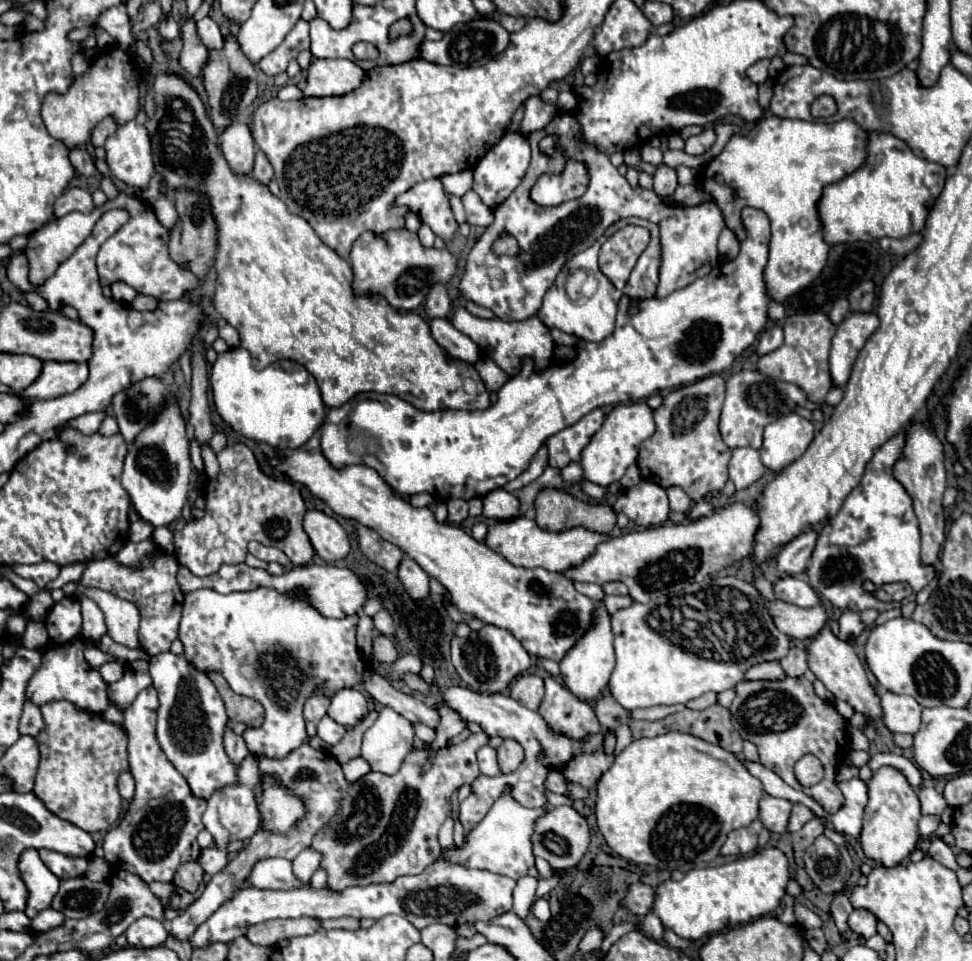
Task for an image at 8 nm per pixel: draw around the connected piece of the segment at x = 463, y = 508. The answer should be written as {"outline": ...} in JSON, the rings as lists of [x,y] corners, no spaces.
{"outline":[[[450,499],[446,505],[450,525],[460,525],[468,517],[468,503],[464,499]]]}

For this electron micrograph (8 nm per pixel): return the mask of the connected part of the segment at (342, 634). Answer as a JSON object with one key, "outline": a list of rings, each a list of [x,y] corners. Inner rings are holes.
{"outline":[[[196,589],[186,593],[184,599],[180,641],[192,667],[224,675],[234,693],[262,703],[266,711],[262,727],[248,729],[242,735],[250,753],[286,757],[308,739],[302,707],[316,685],[332,677],[336,677],[336,689],[362,683],[366,663],[356,647],[356,623],[358,615],[326,619],[306,601],[278,595],[272,589],[226,595],[214,589]],[[240,665],[248,669],[240,669]]]}

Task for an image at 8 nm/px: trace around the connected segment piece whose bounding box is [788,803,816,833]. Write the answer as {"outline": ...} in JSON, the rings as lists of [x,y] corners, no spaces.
{"outline":[[[796,803],[796,805],[792,807],[792,815],[790,815],[790,823],[788,823],[790,833],[798,831],[804,823],[808,823],[808,821],[810,821],[810,819],[814,819],[814,817],[816,817],[816,815],[814,815],[806,805]]]}

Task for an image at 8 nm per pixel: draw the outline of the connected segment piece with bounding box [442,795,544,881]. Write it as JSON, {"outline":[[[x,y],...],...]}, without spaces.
{"outline":[[[502,795],[492,805],[488,815],[470,833],[466,833],[462,847],[454,845],[448,849],[442,849],[442,859],[448,863],[470,867],[470,869],[486,869],[518,881],[534,865],[530,831],[534,831],[534,819],[542,813],[544,809],[526,809],[520,803],[516,803],[510,795]]]}

